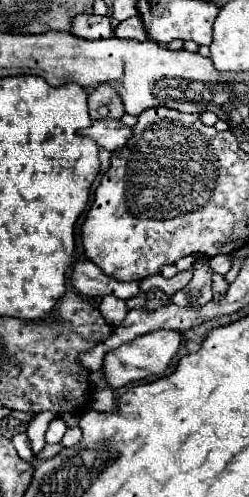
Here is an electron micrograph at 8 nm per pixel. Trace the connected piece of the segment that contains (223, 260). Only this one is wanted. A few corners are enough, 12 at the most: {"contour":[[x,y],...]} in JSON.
{"contour":[[219,254],[210,259],[215,273],[225,275],[232,267],[228,256]]}

